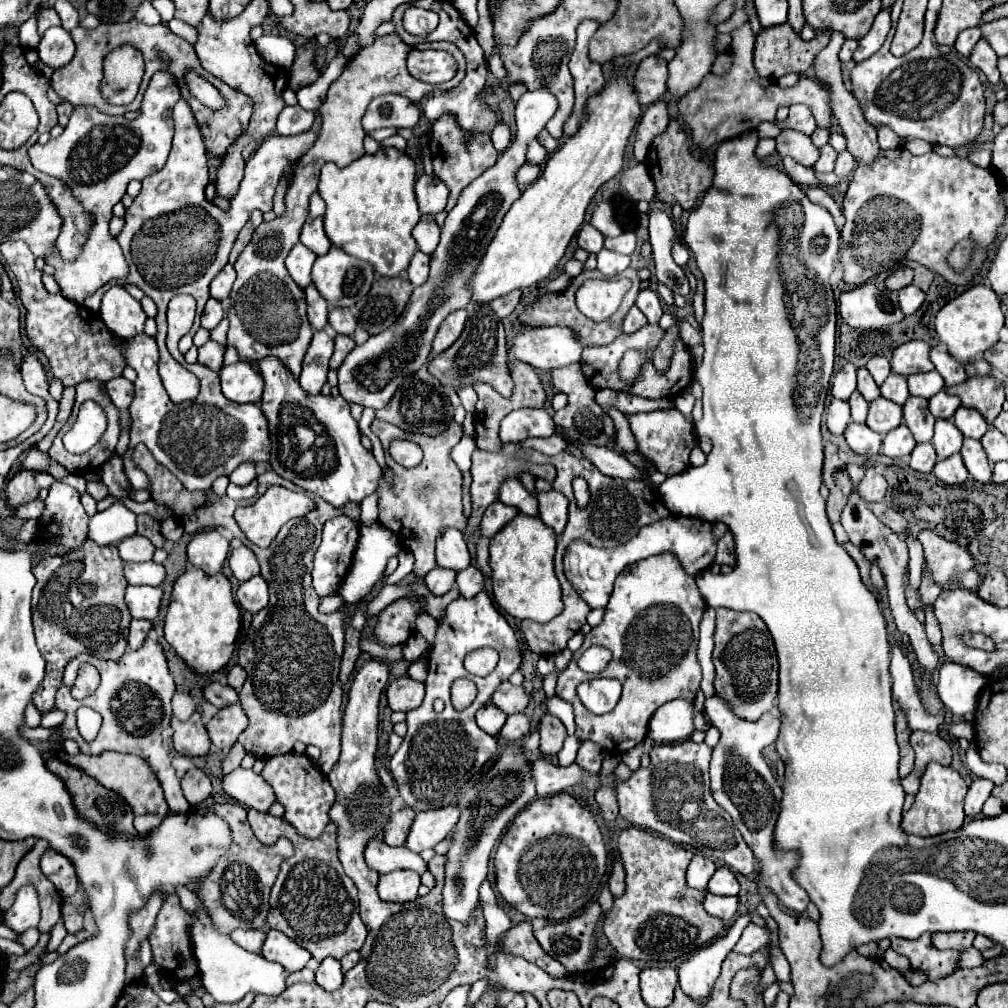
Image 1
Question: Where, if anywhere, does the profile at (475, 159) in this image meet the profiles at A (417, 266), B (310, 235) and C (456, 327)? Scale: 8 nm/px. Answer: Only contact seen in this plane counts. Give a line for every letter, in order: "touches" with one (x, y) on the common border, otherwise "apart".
A: apart
B: apart
C: apart

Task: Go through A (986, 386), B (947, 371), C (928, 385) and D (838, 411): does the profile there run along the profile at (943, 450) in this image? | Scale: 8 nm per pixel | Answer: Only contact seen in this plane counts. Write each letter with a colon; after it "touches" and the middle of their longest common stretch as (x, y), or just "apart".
A: apart
B: apart
C: apart
D: apart

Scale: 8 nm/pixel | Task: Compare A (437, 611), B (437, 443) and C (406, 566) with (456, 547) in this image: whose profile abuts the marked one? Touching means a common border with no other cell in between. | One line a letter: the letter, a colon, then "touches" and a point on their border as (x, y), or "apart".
A: apart
B: touches (437, 538)
C: apart

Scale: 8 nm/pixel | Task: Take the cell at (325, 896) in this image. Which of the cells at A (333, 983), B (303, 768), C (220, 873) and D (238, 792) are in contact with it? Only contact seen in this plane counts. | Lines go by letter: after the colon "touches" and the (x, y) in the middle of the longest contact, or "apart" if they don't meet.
A: touches (331, 956)
B: touches (300, 833)
C: touches (278, 869)
D: touches (257, 810)

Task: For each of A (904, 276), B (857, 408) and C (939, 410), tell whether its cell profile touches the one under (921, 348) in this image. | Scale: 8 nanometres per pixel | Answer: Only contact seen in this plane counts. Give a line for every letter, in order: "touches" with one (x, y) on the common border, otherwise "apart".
A: apart
B: apart
C: apart

